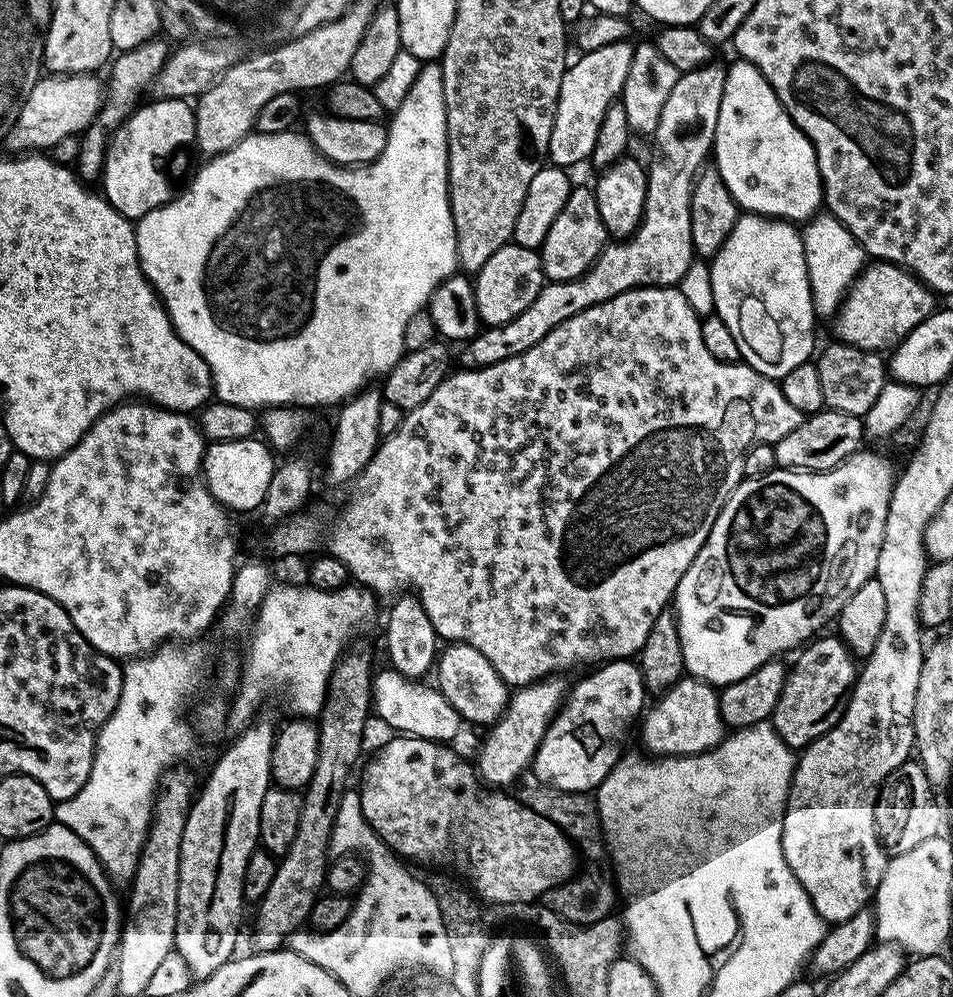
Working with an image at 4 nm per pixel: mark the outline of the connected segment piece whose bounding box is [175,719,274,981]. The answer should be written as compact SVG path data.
M257 719L239 733L240 736L220 757L198 795L188 810L186 826L182 830L182 854L178 870L178 922L176 923L175 951L186 958L193 977L205 980L218 966L237 955L236 939L240 936L240 919L244 916L246 901L242 894L242 874L246 874L246 862L260 843L260 815L262 798L272 784L270 758L274 739L274 724Z

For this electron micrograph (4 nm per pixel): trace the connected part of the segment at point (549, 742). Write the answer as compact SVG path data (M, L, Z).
M631 659L611 660L598 670L580 679L569 689L563 704L553 717L533 756L530 772L539 785L551 786L567 792L592 792L605 780L622 755L622 742L632 718L643 711L646 689L639 665Z

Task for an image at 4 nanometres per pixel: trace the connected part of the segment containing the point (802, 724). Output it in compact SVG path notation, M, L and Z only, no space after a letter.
M839 635L823 636L813 639L799 653L801 656L790 664L788 676L782 686L782 694L770 717L770 723L782 738L782 742L786 742L793 750L807 748L813 740L826 734L839 722L852 685L856 683L857 657L848 651Z

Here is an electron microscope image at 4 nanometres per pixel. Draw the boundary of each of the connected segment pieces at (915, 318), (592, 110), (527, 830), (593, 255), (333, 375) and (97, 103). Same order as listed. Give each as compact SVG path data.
M869 263L848 287L843 302L836 309L835 339L871 352L891 349L933 312L937 307L935 299L931 288L897 264Z
M622 39L581 53L578 60L565 67L548 143L547 159L551 165L571 168L591 157L602 117L621 95L634 50L635 45L629 39Z
M403 734L391 738L369 758L358 791L368 824L397 856L428 864L442 859L449 844L467 861L468 876L477 894L494 906L539 901L545 892L573 875L573 841L550 818L521 803L515 795L507 796L507 791L482 786L477 769L469 761L468 765L447 743Z
M573 187L562 210L558 210L558 218L554 218L544 243L538 249L545 281L577 280L596 261L609 240L602 214L598 214L595 191L591 187Z
M428 62L416 76L416 81L408 88L408 93L404 96L404 101L396 108L396 113L387 121L388 141L382 150L382 154L377 160L372 160L363 166L341 166L328 160L319 152L312 141L308 139L303 131L289 130L286 132L257 132L242 137L234 147L225 152L219 152L217 156L205 159L204 165L196 172L196 177L188 184L188 189L180 197L169 199L168 203L160 208L150 210L143 218L135 221L136 229L136 253L140 255L140 268L144 271L144 276L152 283L156 289L156 295L160 298L160 303L168 312L168 317L176 328L176 333L206 362L210 373L210 384L214 389L215 399L222 402L230 402L234 406L246 406L253 410L263 409L265 406L275 406L278 404L290 404L293 406L309 406L308 404L333 404L339 405L341 402L353 397L357 392L365 387L364 384L371 376L383 377L390 369L400 361L402 353L405 351L404 335L408 332L408 323L415 318L419 312L432 299L432 294L436 287L447 280L449 276L457 271L456 263L456 231L454 230L454 218L450 210L448 201L448 131L446 130L446 110L444 109L444 87L442 86L442 70L439 63Z
M91 72L41 75L6 133L9 146L20 148L16 150L51 150L66 135L83 133L96 119L104 102L106 88L96 78Z

